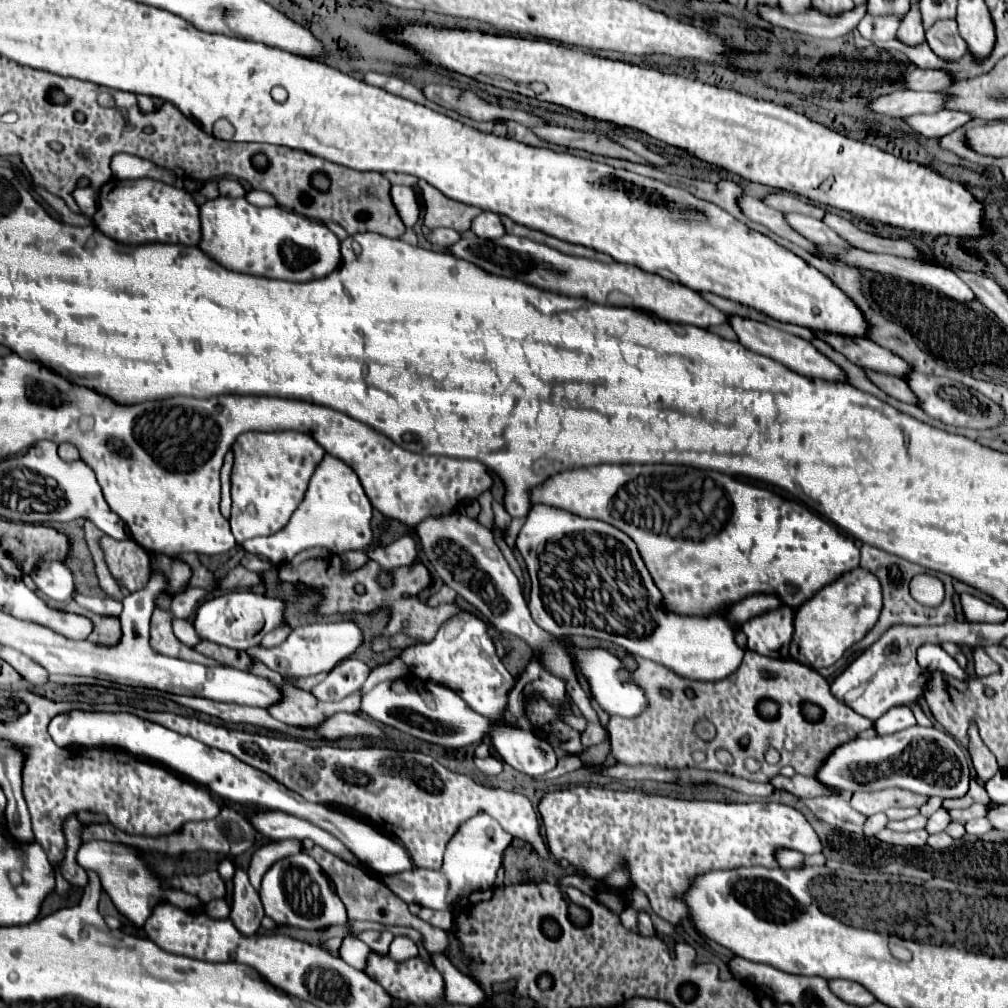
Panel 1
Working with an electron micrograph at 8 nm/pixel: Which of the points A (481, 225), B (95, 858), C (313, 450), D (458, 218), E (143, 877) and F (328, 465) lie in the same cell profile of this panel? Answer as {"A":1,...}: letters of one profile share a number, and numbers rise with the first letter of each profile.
{"A":1,"B":2,"C":3,"D":4,"E":2,"F":5}

